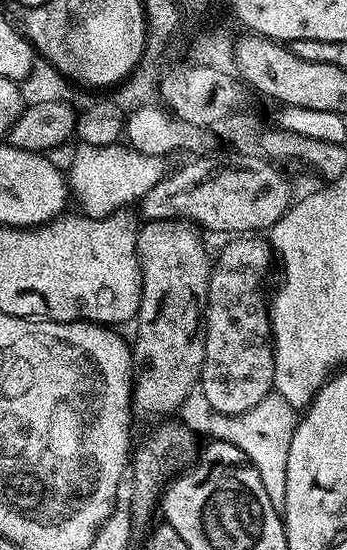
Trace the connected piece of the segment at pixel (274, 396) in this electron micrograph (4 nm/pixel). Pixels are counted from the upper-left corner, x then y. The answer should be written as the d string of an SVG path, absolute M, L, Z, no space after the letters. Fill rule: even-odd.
M275 392L268 394L246 413L224 414L213 411L207 415L208 430L215 441L234 444L262 476L263 487L276 511L283 513L286 502L286 460L290 440L296 430L297 411Z

